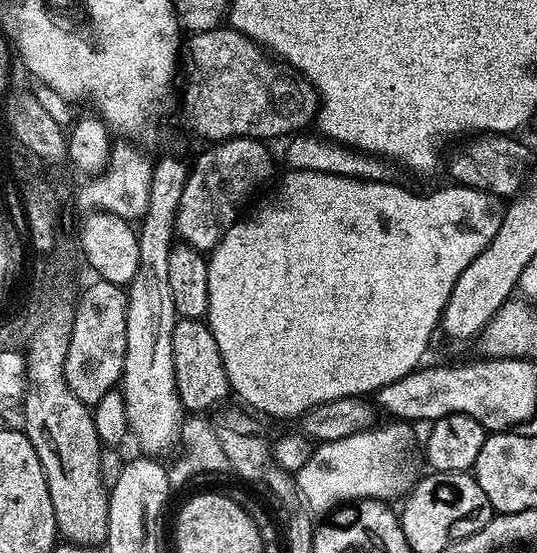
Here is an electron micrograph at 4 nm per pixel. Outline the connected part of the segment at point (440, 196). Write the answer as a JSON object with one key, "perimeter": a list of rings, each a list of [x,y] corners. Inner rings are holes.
{"perimeter":[[[290,170],[283,176],[282,183],[250,215],[247,213],[227,228],[208,254],[208,308],[204,321],[210,327],[212,336],[216,336],[231,391],[235,395],[238,393],[251,411],[259,410],[254,412],[271,414],[274,418],[298,420],[320,404],[373,395],[382,387],[419,369],[423,361],[421,358],[430,346],[430,337],[434,330],[436,334],[439,329],[448,296],[452,296],[456,280],[460,280],[460,272],[464,272],[464,268],[468,268],[468,264],[472,264],[472,260],[488,248],[492,236],[496,236],[500,228],[504,213],[503,203],[495,195],[467,186],[449,185],[431,194],[413,194],[397,186],[393,180],[368,182],[365,178],[336,176],[328,172]]]}

